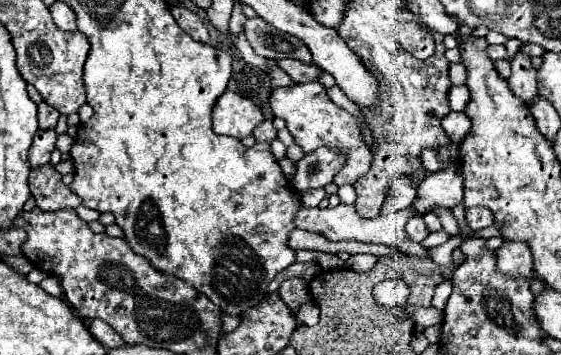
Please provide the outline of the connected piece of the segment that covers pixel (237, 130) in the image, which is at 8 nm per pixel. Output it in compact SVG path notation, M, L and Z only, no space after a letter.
M226 90L226 94L222 94L214 106L212 122L216 134L244 140L252 136L258 124L264 122L264 114L252 100Z

